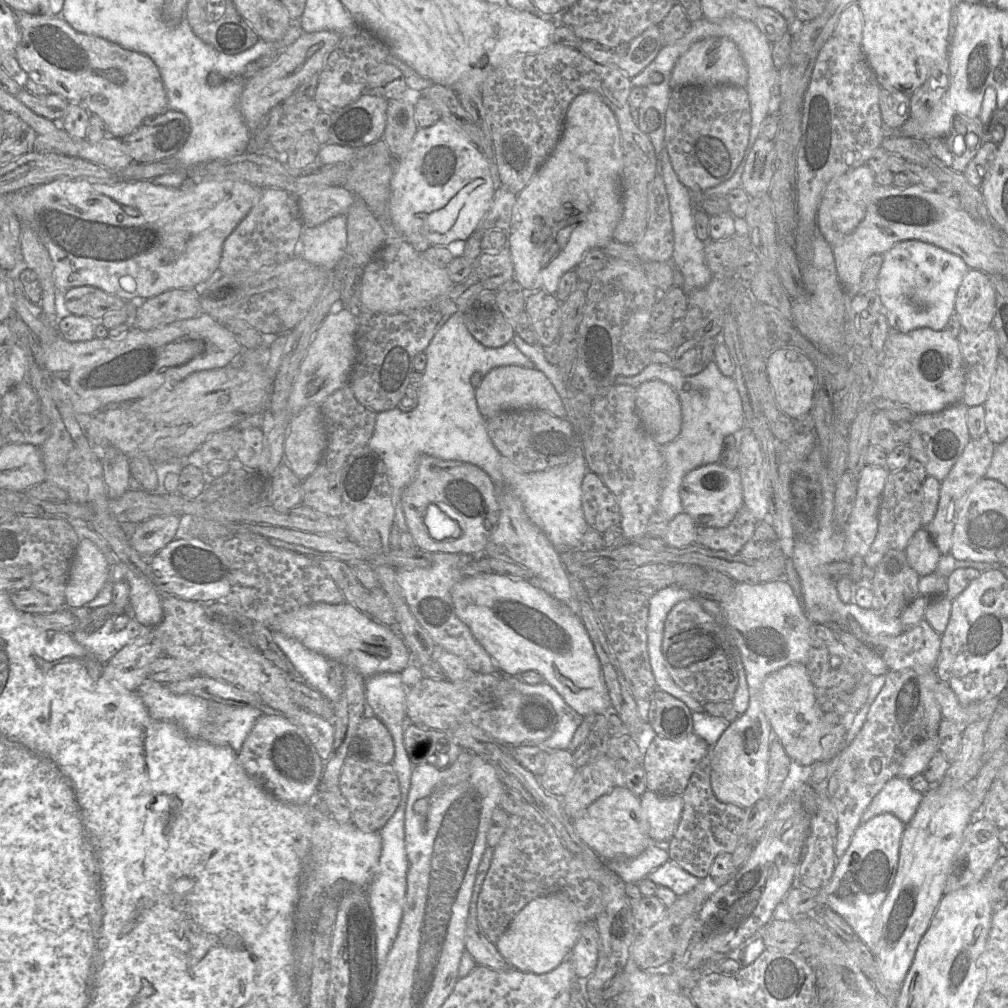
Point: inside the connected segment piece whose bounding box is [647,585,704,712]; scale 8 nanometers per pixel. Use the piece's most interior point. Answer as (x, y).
(660, 603)

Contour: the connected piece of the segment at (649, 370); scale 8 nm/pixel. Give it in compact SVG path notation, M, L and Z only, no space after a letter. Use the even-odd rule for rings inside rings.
M714 361L693 376L685 376L673 367L650 363L637 375L616 377L615 384L630 385L636 388L650 380L659 380L671 387L677 394L681 406L680 433L672 442L661 446L665 461L665 474L656 513L670 521L684 512L679 495L684 476L698 467L717 463L722 452L724 438L741 429L745 425L745 418L735 381L724 376ZM686 382L691 386L689 391L683 388Z

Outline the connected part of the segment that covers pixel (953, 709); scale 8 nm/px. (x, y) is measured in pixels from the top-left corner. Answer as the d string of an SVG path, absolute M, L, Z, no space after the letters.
M942 681L936 685L936 699L943 719L962 726L983 717L992 717L998 704L998 698L993 698L981 703L963 705L950 686Z

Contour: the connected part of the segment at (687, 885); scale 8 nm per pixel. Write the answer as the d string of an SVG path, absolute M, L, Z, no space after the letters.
M671 860L651 871L646 876L646 879L649 879L656 885L669 888L677 896L689 892L700 882L700 878L689 874L676 862Z

